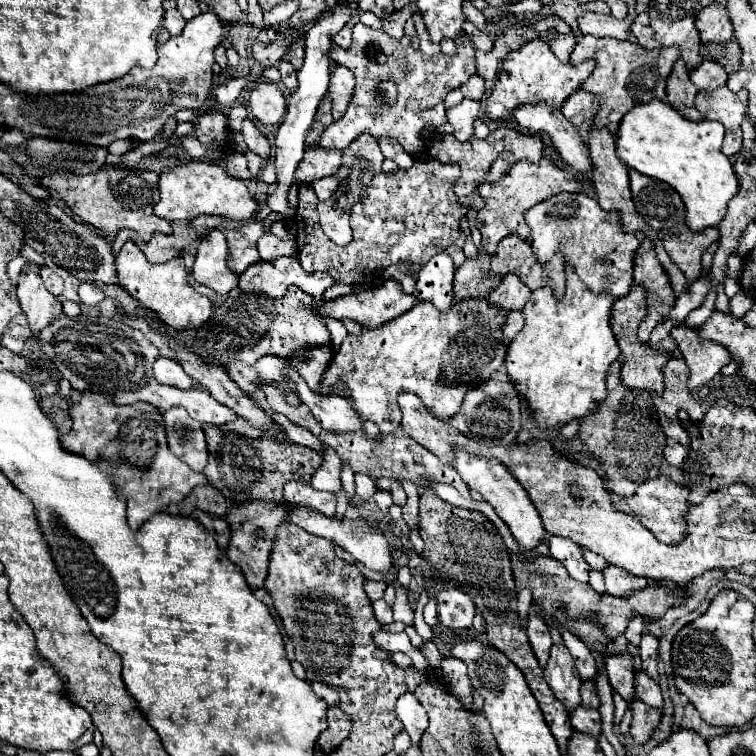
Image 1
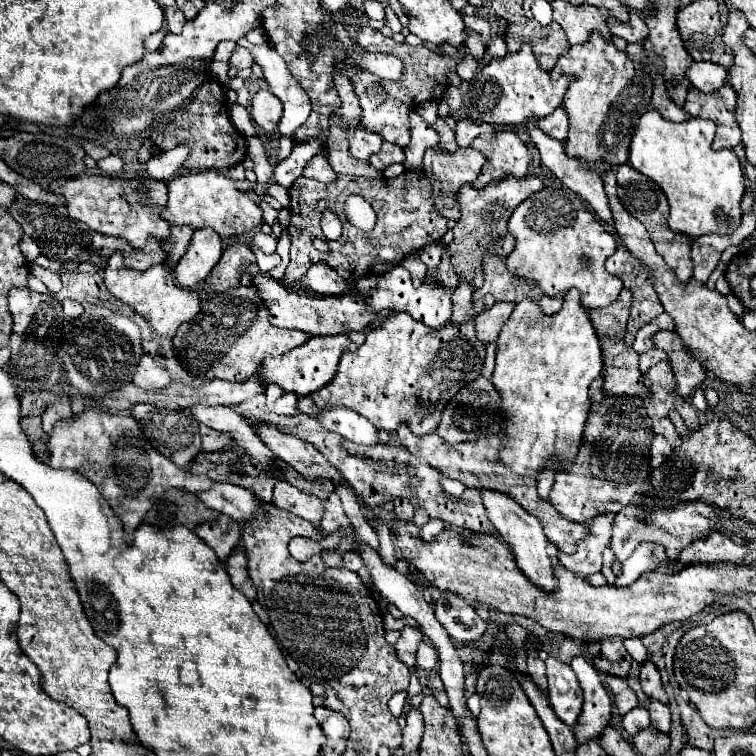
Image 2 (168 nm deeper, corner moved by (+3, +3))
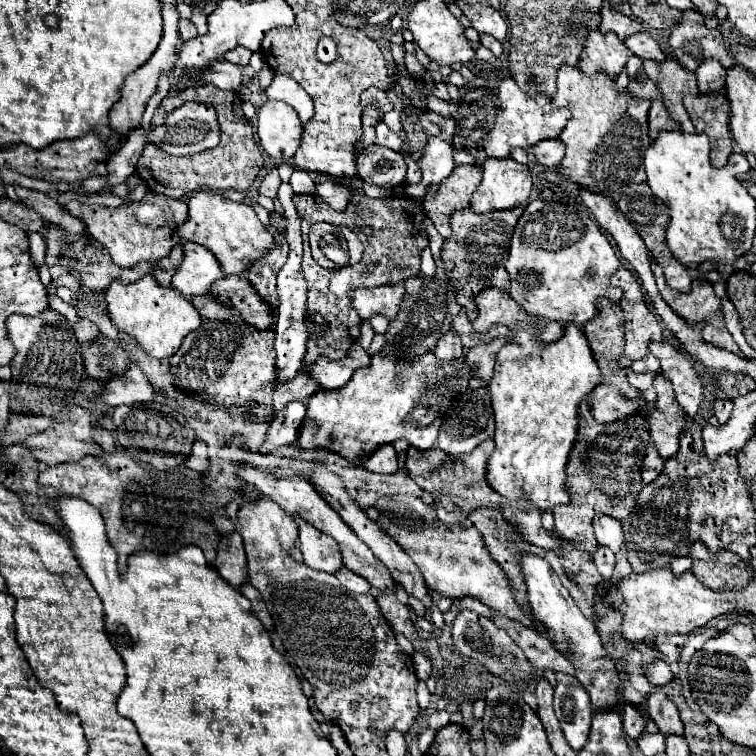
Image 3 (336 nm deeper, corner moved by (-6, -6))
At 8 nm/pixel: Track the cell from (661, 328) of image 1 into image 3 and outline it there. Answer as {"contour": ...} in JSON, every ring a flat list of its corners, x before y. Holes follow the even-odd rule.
{"contour":[[627,371,627,379,633,387,639,389,639,393,645,397,647,401,647,407,643,409,645,415,649,415,649,411,653,409,653,403,655,403,655,389,653,389,653,379,655,379,655,373,633,373,633,371]]}

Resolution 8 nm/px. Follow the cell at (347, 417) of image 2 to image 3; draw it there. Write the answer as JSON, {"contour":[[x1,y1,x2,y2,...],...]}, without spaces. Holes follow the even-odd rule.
{"contour":[[393,445,377,447,373,453,369,453,361,459,361,465,365,465,369,471,375,471,375,473,397,471,397,455,395,455]]}

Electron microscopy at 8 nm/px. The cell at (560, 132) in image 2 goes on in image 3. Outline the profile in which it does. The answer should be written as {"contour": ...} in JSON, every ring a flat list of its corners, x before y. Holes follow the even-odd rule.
{"contour":[[545,139,533,145,533,153,541,165,557,167,565,155,565,145,559,139]]}

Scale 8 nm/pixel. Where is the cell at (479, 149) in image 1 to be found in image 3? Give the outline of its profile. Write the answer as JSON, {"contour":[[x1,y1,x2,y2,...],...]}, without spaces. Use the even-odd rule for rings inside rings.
{"contour":[[459,165,455,171,437,185,435,195,427,195,423,201,425,213,433,221,435,229,447,239,453,229,449,217,453,211,463,209,469,205,473,191,479,187,483,179,483,171,477,165]]}

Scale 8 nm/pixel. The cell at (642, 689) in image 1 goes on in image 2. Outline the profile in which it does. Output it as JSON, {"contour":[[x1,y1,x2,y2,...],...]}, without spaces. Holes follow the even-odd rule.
{"contour":[[650,700,650,718,652,718,654,730,658,730,662,734,670,732,670,710,668,710,668,706,664,706,656,700]]}

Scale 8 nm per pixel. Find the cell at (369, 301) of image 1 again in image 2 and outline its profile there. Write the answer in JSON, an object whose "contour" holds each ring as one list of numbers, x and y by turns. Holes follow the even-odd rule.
{"contour":[[254,274,250,284,260,294,264,306,268,306,268,320,278,328,292,328,306,332,308,336,336,336,348,334,352,330,366,330,368,324,376,318,366,308,366,300,360,294,344,294,344,296,308,296,290,292,280,282,270,278,268,274]]}

